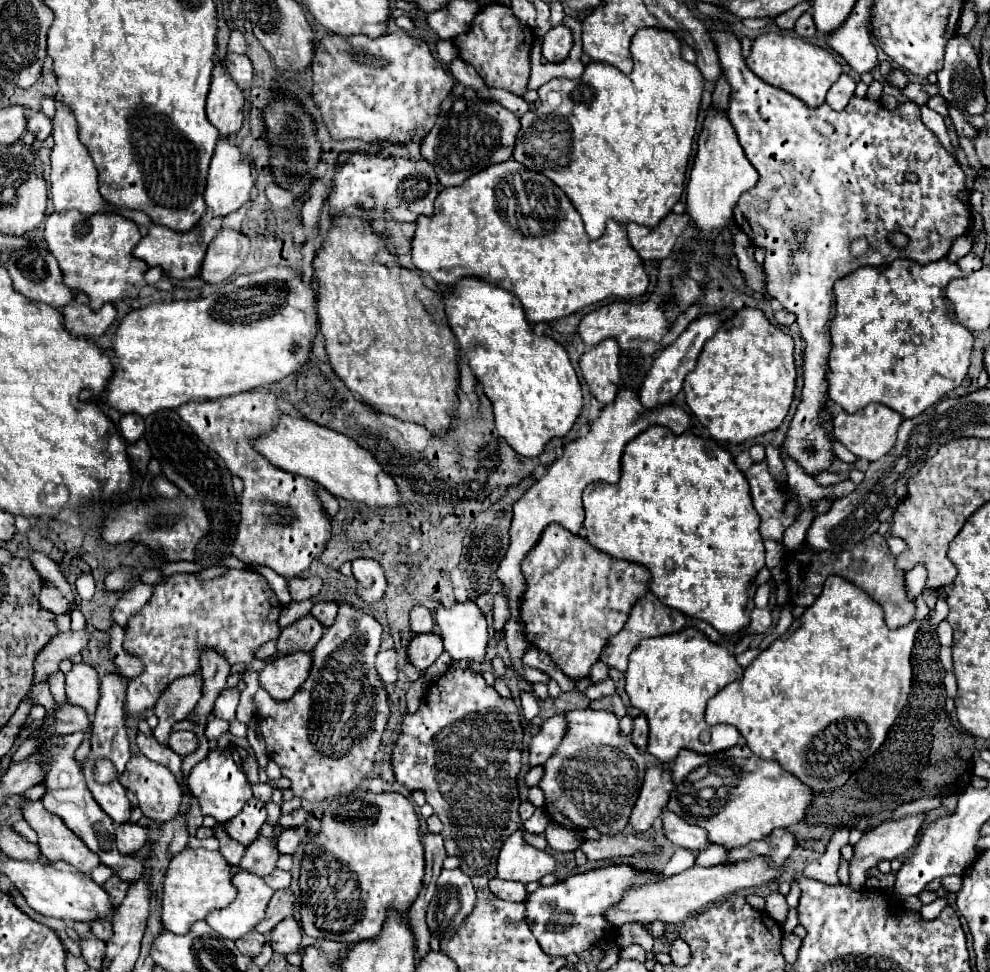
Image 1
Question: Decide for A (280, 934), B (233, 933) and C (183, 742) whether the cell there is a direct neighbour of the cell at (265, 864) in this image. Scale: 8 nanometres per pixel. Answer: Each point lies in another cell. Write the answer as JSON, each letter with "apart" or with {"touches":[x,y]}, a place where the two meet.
{"A":"apart","B":{"touches":[250,873]},"C":"apart"}

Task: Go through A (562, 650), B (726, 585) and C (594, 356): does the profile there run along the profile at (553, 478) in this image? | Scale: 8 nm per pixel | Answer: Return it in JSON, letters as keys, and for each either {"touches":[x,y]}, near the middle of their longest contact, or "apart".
{"A":{"touches":[524,576]},"B":{"touches":[620,462]},"C":{"touches":[615,397]}}

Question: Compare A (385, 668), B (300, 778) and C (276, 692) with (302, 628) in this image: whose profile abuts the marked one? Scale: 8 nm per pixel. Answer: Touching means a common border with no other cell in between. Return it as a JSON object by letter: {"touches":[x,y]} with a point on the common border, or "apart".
{"A":"apart","B":{"touches":[317,641]},"C":{"touches":[294,652]}}

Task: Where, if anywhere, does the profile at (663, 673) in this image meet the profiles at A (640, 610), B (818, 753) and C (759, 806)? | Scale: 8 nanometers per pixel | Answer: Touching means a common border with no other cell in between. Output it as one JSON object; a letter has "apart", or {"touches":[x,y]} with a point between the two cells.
{"A":{"touches":[648,638]},"B":{"touches":[723,723]},"C":{"touches":[703,754]}}

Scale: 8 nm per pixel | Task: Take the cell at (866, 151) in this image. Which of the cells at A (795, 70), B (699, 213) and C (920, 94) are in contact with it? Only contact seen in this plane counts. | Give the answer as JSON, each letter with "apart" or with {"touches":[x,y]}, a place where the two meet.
{"A":{"touches":[780,88]},"B":{"touches":[748,161]},"C":{"touches":[914,103]}}

